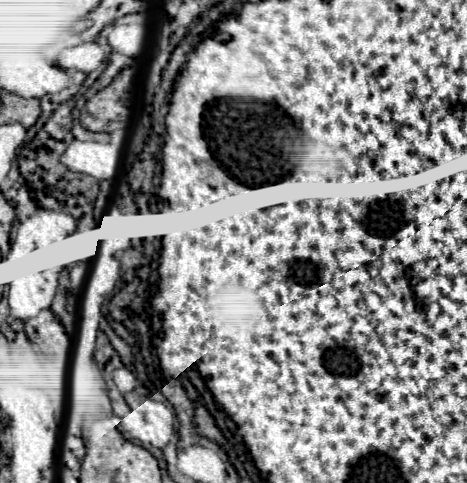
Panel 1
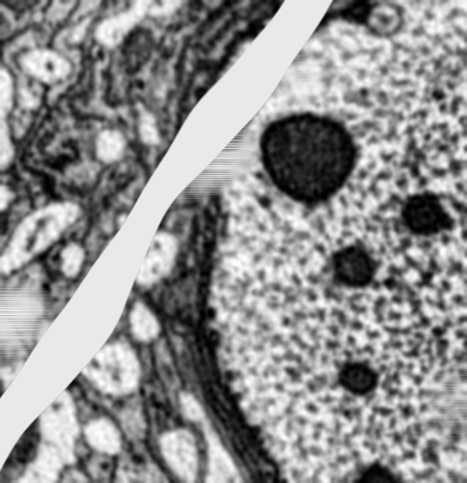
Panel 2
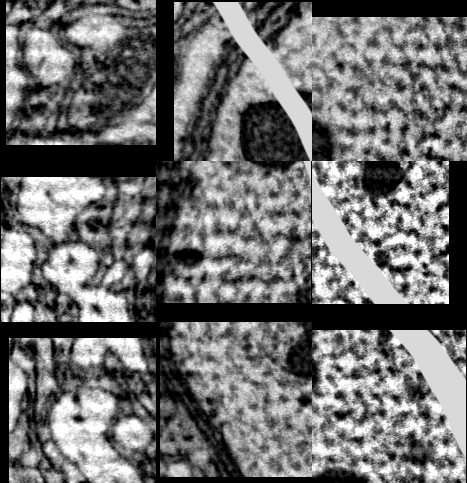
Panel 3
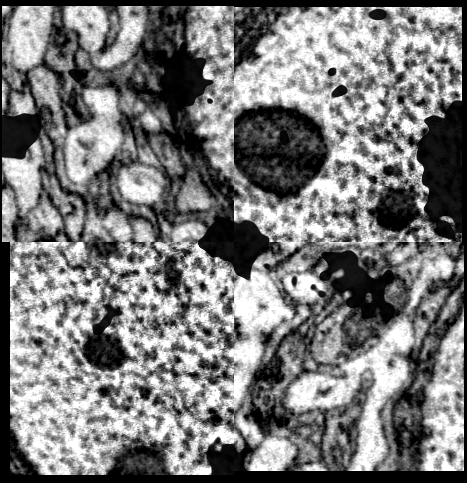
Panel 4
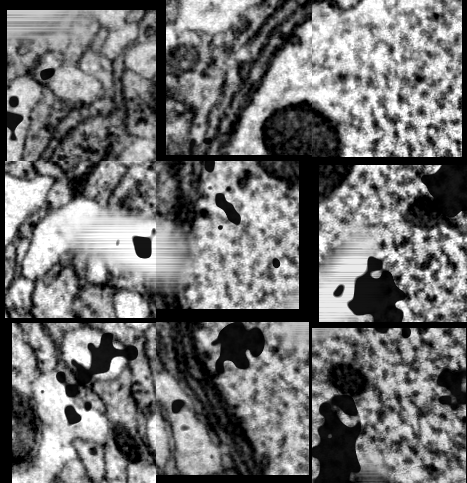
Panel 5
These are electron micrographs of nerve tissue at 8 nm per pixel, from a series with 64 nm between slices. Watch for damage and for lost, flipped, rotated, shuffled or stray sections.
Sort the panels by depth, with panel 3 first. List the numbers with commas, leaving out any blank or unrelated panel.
3, 4, 1, 2, 5

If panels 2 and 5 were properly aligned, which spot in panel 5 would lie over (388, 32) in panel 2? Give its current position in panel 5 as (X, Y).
(353, 9)

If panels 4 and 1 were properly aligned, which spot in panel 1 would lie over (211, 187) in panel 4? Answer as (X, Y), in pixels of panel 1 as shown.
(215, 422)

